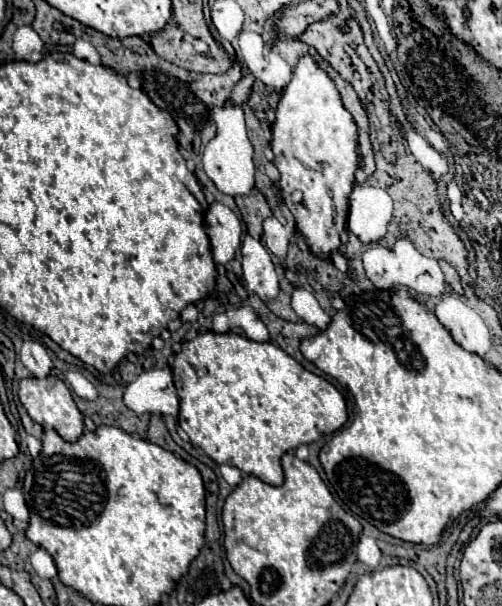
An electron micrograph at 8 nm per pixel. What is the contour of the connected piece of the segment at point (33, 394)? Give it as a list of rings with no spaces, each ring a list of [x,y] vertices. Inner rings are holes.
[[[48,375],[46,379],[38,379],[38,377],[28,377],[20,381],[20,401],[24,405],[24,409],[28,411],[28,415],[32,417],[32,421],[40,423],[42,427],[50,427],[56,429],[58,435],[66,441],[76,441],[82,433],[84,433],[84,417],[80,413],[80,409],[76,407],[70,389],[66,387],[66,383],[62,379],[58,379],[56,375]]]

